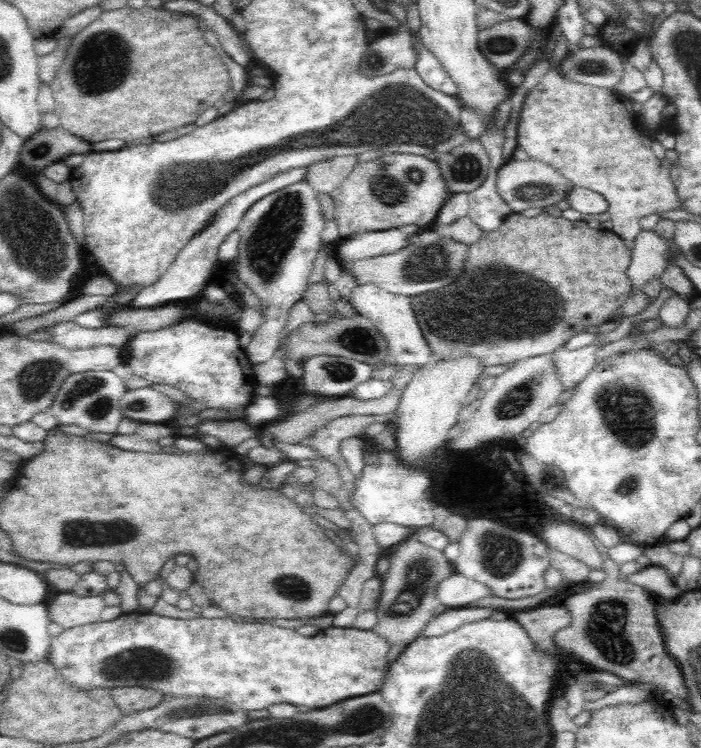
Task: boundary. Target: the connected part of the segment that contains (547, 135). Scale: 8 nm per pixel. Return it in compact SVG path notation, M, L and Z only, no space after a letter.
M550 68L526 93L516 128L517 146L526 152L528 158L546 162L556 167L575 186L604 196L611 214L611 231L622 237L629 249L640 234L640 218L674 209L683 210L679 205L677 188L670 179L670 170L662 166L653 153L650 147L652 138L639 121L639 113L632 109L631 103L616 90L564 79L558 69Z

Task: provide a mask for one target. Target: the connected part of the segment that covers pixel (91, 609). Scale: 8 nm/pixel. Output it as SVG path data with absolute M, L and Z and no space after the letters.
M72 591L54 592L47 601L44 601L48 618L64 629L98 622L101 620L100 613L106 606L101 597L104 593L81 597Z

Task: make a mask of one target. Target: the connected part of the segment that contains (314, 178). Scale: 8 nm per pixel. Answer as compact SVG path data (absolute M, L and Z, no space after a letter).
M358 155L335 156L311 164L305 181L321 196L335 191L358 163Z

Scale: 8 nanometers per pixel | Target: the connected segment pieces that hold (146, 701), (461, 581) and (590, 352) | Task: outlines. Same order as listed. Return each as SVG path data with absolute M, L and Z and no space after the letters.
M139 686L112 688L110 694L122 714L152 708L164 698L164 693L160 690Z
M455 572L438 584L436 595L440 604L456 608L492 595L492 589L482 582Z
M589 344L575 351L560 348L550 355L555 359L556 377L564 391L576 387L596 364L595 354L600 344Z

